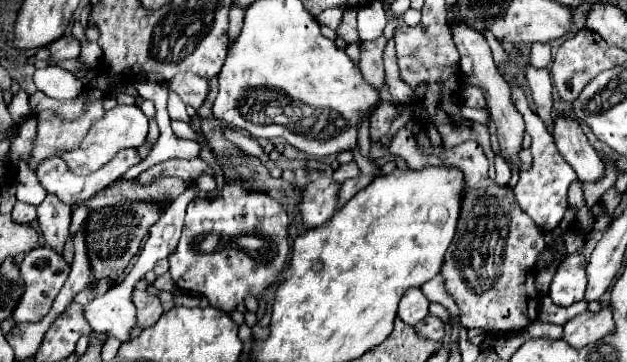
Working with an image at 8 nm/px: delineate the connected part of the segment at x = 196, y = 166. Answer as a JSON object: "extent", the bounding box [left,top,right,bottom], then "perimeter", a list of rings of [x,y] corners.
{"extent":[135,158,211,184],"perimeter":[[[193,158],[193,160],[165,160],[165,162],[159,162],[151,168],[147,168],[143,174],[139,174],[135,178],[137,184],[149,184],[149,182],[155,182],[155,180],[161,180],[161,178],[169,178],[169,176],[177,176],[177,178],[183,178],[185,182],[191,182],[195,176],[199,174],[211,174],[211,168],[201,160],[201,158]]]}

